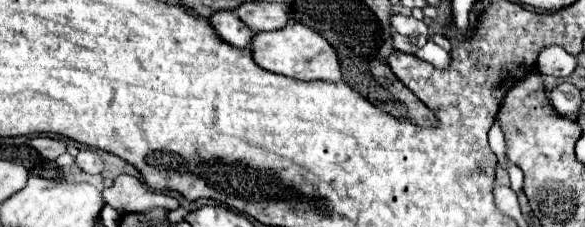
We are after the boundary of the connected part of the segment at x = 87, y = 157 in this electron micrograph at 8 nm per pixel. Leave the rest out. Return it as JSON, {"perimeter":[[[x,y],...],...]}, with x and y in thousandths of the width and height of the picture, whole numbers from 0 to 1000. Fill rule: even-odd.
{"perimeter":[[[138,656],[135,683],[128,692],[128,727],[152,771],[176,762],[176,709],[169,692],[169,665],[162,665],[162,656]]]}

